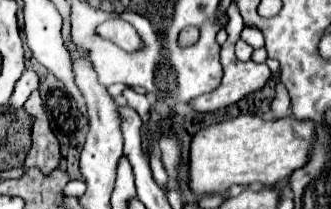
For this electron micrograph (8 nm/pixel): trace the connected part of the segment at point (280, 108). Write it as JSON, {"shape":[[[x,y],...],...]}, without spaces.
{"shape":[[[277,81],[277,97],[275,101],[271,103],[271,111],[273,111],[273,117],[275,119],[281,119],[287,115],[287,109],[289,109],[289,95],[287,95],[287,89],[281,85],[281,81]]]}

